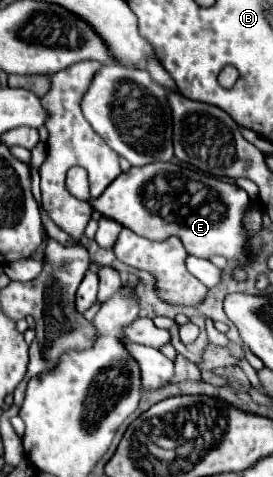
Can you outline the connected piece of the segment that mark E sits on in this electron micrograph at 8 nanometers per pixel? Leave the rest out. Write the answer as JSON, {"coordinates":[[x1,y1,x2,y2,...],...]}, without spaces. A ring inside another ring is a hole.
{"coordinates":[[152,163,144,167,130,167,130,171,120,173,98,199,90,197,88,175,80,166,68,170,65,184,70,194,81,200,89,200,92,209,108,219,118,221,122,227,132,229,140,237,146,237,150,241,166,241,168,237,176,235,180,237,180,241,184,241,184,247,190,255,204,259,208,259,210,255,222,255,236,261,246,259,248,237,244,235,242,217,248,209,250,199,248,193,242,191,236,183,226,183,202,171,184,169,174,163],[156,173,164,177,164,195,160,191,160,195,154,195,152,203,146,203,144,185,152,181]]}

